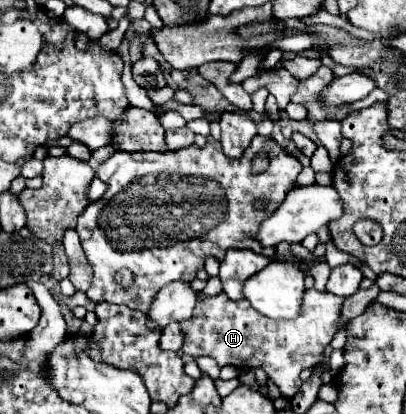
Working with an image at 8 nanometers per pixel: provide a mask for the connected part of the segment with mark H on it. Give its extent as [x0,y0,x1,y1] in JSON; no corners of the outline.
[179,290,345,398]

